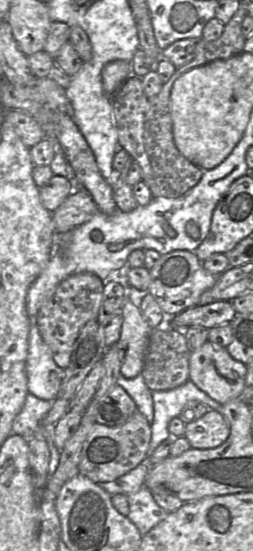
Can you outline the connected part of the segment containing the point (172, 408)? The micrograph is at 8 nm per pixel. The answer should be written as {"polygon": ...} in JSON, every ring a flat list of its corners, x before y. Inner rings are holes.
{"polygon":[[191,380,183,385,166,391,151,391,153,396,154,419,151,425,151,441,147,451,146,460,154,450,168,437,168,425,174,417,181,414,185,405,191,401,198,401,209,409,221,413,222,405,200,390]]}

